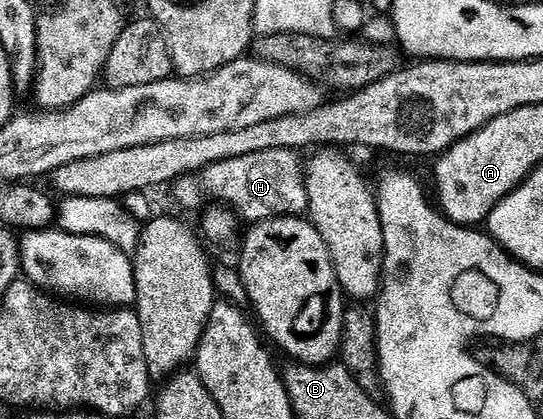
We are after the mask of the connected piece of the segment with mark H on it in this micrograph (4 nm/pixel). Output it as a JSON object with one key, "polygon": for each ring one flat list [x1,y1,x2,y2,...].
{"polygon":[[277,149,276,151,256,151,256,155,240,155,240,159,224,159,224,163,209,165,197,176,181,177,172,186,174,197,186,209,203,208,202,193,211,197,211,202,221,203,238,214,243,222,267,221,273,217,302,217,309,210,308,191,304,161,295,150]]}

